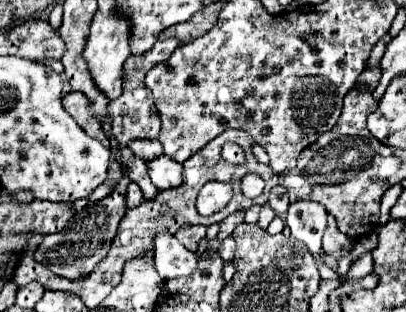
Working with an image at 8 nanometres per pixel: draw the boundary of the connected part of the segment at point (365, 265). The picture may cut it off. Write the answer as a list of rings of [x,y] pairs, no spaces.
[[[364,254],[360,256],[352,266],[350,270],[346,272],[346,278],[364,278],[368,276],[370,272],[374,272],[374,260],[372,260],[372,254]]]

